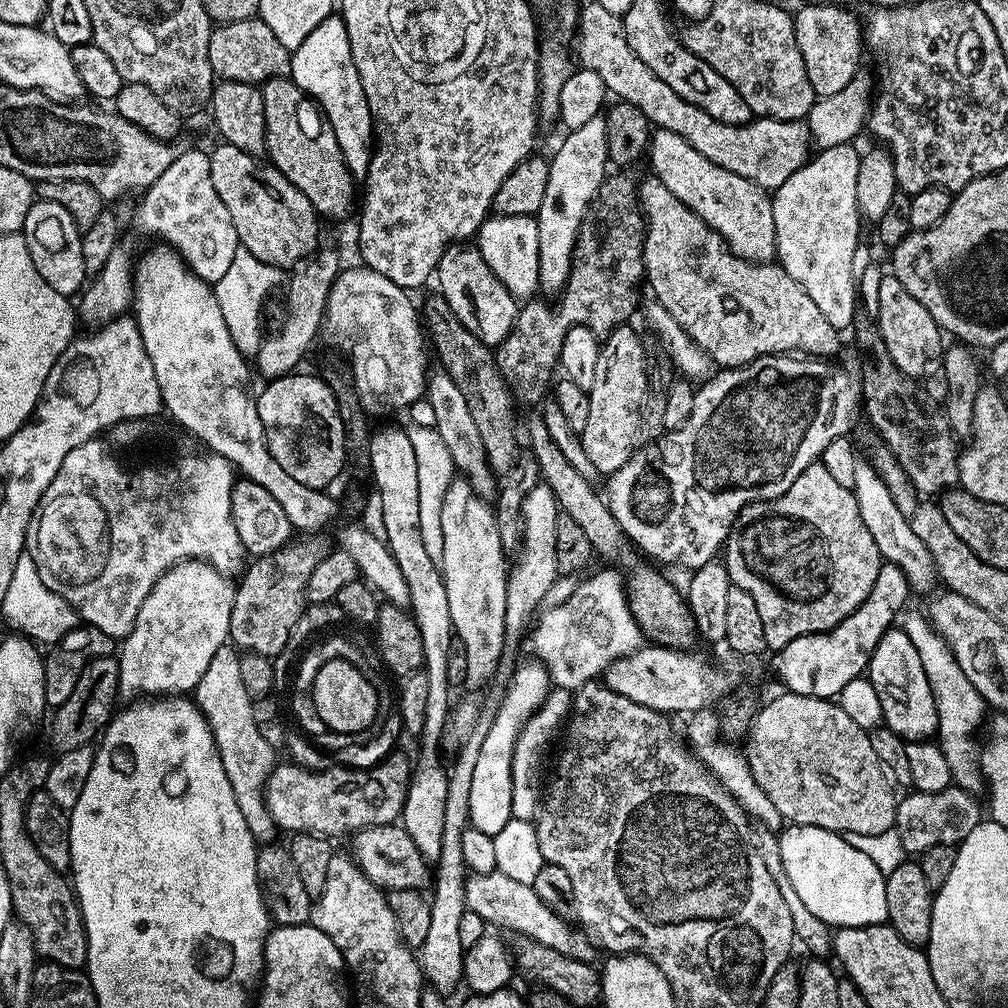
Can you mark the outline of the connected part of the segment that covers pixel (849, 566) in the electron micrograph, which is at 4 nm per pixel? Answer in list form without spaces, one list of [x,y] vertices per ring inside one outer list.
[[[840,496],[840,500],[836,500],[836,508],[832,508],[832,520],[828,520],[828,500],[824,500],[824,524],[820,524],[820,528],[824,528],[824,536],[832,532],[832,540],[824,540],[824,548],[816,548],[816,552],[832,556],[832,592],[828,592],[828,596],[820,596],[820,600],[784,600],[784,596],[776,596],[760,576],[752,576],[752,564],[764,564],[764,556],[792,556],[792,552],[800,556],[800,548],[784,548],[784,552],[780,552],[776,524],[768,524],[764,516],[768,516],[768,508],[744,508],[728,536],[728,549],[722,556],[733,585],[746,590],[758,605],[768,648],[777,650],[802,635],[830,631],[852,614],[872,591],[882,559],[870,530],[866,530],[866,522],[862,522],[858,502],[848,504],[848,496]]]

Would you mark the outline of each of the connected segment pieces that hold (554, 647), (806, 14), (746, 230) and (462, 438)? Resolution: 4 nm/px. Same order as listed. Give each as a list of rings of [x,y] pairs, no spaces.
[[[612,568],[594,573],[589,580],[581,579],[566,602],[543,614],[534,624],[534,656],[544,664],[557,689],[581,688],[588,680],[597,679],[618,658],[629,656],[642,646],[642,633],[628,605],[625,581]]]
[[[808,4],[795,9],[794,34],[802,50],[802,60],[806,62],[806,76],[817,97],[838,94],[858,74],[860,51],[863,53],[866,45],[861,21],[856,21],[854,13],[836,4]]]
[[[661,128],[650,136],[651,171],[686,207],[693,208],[728,243],[732,253],[744,260],[768,262],[776,256],[773,197],[765,189],[714,166],[710,158],[702,158],[686,138]]]
[[[436,370],[428,377],[426,399],[435,413],[436,433],[446,442],[446,450],[450,450],[455,471],[467,479],[469,485],[483,500],[492,502],[498,495],[498,476],[493,472],[486,446],[482,446],[482,434],[478,434],[478,425],[474,422],[474,414],[470,414],[470,406],[466,406],[466,397],[458,386],[443,370]]]

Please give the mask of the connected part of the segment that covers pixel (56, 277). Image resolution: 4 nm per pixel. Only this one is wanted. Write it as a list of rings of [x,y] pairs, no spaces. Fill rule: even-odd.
[[[37,199],[26,214],[22,235],[38,274],[42,274],[42,278],[46,278],[46,282],[50,282],[50,286],[54,286],[58,294],[72,298],[75,297],[76,291],[79,293],[85,287],[86,273],[80,241],[82,232],[77,228],[66,206],[58,206],[58,202]]]

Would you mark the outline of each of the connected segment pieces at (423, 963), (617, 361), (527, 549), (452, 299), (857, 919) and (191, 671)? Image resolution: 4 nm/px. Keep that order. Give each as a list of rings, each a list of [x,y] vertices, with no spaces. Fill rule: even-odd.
[[[496,688],[488,705],[483,705],[480,720],[468,739],[463,741],[460,754],[456,761],[450,765],[448,772],[449,794],[446,797],[445,825],[442,833],[441,856],[434,863],[434,884],[436,889],[430,892],[430,930],[426,938],[418,946],[418,959],[420,970],[424,973],[425,981],[435,991],[441,994],[449,994],[456,987],[461,987],[464,979],[464,954],[466,949],[462,946],[462,937],[458,935],[458,922],[466,911],[466,896],[464,894],[464,882],[470,875],[470,869],[464,863],[462,854],[462,834],[469,827],[468,807],[470,806],[470,782],[473,781],[474,766],[477,765],[478,752],[482,749],[482,742],[486,739],[487,731],[498,714],[500,703],[503,700],[505,689]]]
[[[631,323],[620,324],[603,337],[598,354],[598,367],[594,370],[594,382],[587,389],[590,402],[590,418],[586,418],[585,428],[579,429],[583,459],[589,461],[603,474],[617,472],[636,451],[636,433],[639,428],[640,412],[644,410],[650,393],[650,368],[644,344]]]
[[[539,482],[523,500],[523,520],[525,522],[524,539],[520,553],[510,568],[508,585],[506,586],[506,618],[504,619],[504,635],[509,641],[516,640],[524,632],[524,627],[533,623],[539,609],[546,598],[546,590],[554,586],[561,575],[558,570],[558,534],[557,522],[560,510],[552,489]]]
[[[472,242],[450,244],[442,254],[434,273],[435,283],[440,283],[439,295],[446,298],[450,310],[477,338],[486,345],[497,346],[511,332],[518,315],[517,297],[486,266],[486,258],[482,258],[480,249]]]
[[[802,824],[785,827],[778,837],[786,876],[815,917],[833,929],[861,928],[887,921],[885,872],[878,870],[862,850],[854,850],[841,833]]]
[[[183,560],[181,564],[176,564],[166,574],[162,574],[162,578],[158,578],[158,582],[150,590],[150,594],[146,594],[146,602],[142,602],[142,610],[138,610],[138,618],[134,622],[134,626],[130,629],[127,636],[123,637],[122,643],[119,645],[119,695],[132,696],[128,698],[160,698],[165,694],[188,694],[198,686],[202,674],[206,674],[206,666],[210,666],[210,658],[214,658],[214,654],[216,654],[220,648],[225,647],[230,640],[228,635],[228,631],[230,630],[230,610],[234,610],[236,584],[228,580],[231,579],[229,579],[225,573],[218,571],[218,569],[207,560]]]

